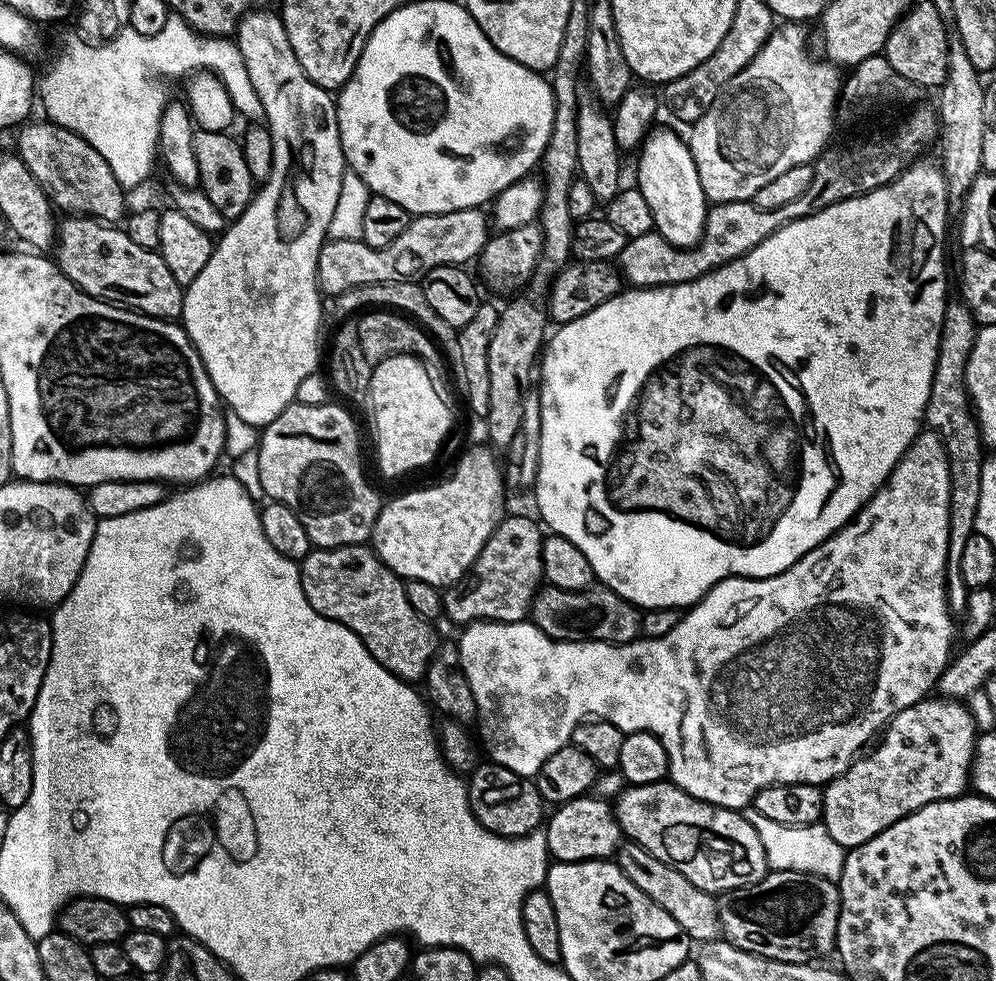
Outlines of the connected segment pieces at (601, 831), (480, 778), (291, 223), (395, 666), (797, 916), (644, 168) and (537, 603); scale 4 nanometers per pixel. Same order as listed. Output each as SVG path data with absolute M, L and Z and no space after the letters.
M596 794L579 796L559 805L556 812L547 817L544 837L548 843L548 855L553 861L578 862L579 860L606 860L615 857L622 843L620 824L611 803L599 800Z
M480 762L466 783L472 813L481 826L495 836L528 836L545 823L546 805L538 794L535 779L514 774L514 770L506 770L501 764Z
M259 8L245 13L234 33L234 42L238 46L242 59L246 64L250 83L254 86L254 91L258 94L258 99L262 102L262 108L266 112L268 120L266 127L268 132L271 133L272 141L274 142L274 166L270 170L270 178L264 180L255 189L253 198L248 204L248 209L237 220L231 221L223 232L219 233L212 250L210 262L206 262L206 266L202 266L202 274L198 274L198 278L194 278L194 282L187 284L182 317L182 327L189 338L192 339L192 345L196 347L196 352L200 355L206 374L210 378L214 390L219 394L221 401L226 405L227 411L233 412L257 430L263 429L265 424L274 422L274 418L278 418L278 414L282 414L282 410L286 410L288 405L295 401L296 391L298 390L298 385L302 383L302 378L313 375L317 371L316 363L319 360L321 363L322 293L320 283L316 280L318 254L328 240L330 218L334 214L334 206L338 206L338 190L342 190L342 178L346 171L344 146L340 143L340 131L336 121L336 105L329 89L319 88L306 74L306 70L302 70L302 66L294 54L293 47L290 46L283 19L277 13L275 15L265 10L264 8Z
M367 543L347 544L341 548L313 547L308 557L299 561L299 565L302 590L318 614L350 629L364 643L366 650L370 650L372 657L400 679L417 682L416 680L423 681L427 677L438 647L436 632L432 629L435 627L422 619L414 606L410 606L410 602L406 602L405 581L392 573Z
M772 870L756 884L719 893L716 909L723 939L767 960L811 964L836 947L840 890L834 880Z
M653 127L644 137L634 184L642 198L646 198L650 214L654 214L655 231L676 248L693 249L704 237L710 204L704 197L687 139L668 128L658 127Z
M544 586L532 600L530 620L551 640L593 640L607 644L628 644L641 635L641 615L641 609L635 604L603 586L582 590Z

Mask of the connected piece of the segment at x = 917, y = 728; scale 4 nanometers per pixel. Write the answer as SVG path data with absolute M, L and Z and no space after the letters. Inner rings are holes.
M947 698L932 699L919 700L892 717L879 737L880 745L869 756L861 755L853 759L851 766L841 776L823 785L822 823L830 838L834 838L834 842L846 850L870 842L870 838L882 834L882 830L894 826L894 822L906 818L930 802L953 800L956 796L965 795L970 784L972 756L976 752L978 729L975 719L967 703Z

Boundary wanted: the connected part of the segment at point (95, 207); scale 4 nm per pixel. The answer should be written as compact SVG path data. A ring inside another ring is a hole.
M28 122L16 136L15 151L26 162L30 174L38 178L44 193L57 209L64 214L90 216L93 220L120 222L125 219L124 195L126 189L114 176L98 150L78 134L51 122L32 124Z

